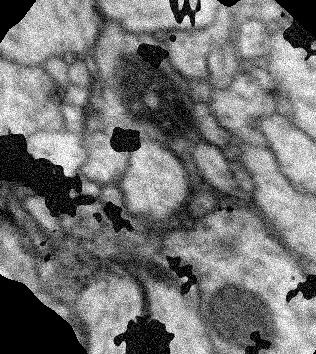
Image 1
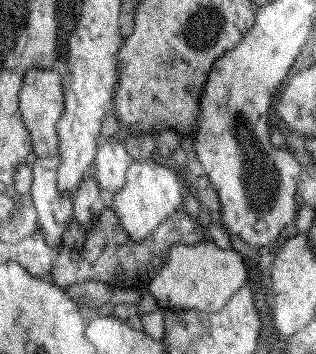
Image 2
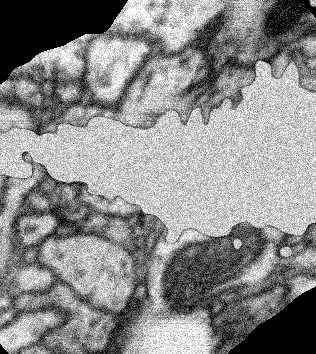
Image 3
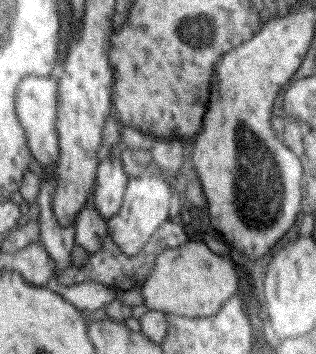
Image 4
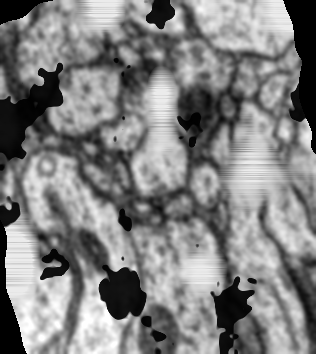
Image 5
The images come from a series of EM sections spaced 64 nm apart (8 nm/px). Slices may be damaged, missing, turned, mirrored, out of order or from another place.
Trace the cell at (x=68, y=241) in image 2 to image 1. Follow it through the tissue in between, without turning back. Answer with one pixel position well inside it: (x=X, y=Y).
(x=200, y=90)

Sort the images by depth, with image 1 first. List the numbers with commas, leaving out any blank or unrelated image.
1, 5, 2, 4, 3

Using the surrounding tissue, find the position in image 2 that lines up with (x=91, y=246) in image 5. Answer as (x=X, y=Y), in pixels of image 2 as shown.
(x=240, y=129)

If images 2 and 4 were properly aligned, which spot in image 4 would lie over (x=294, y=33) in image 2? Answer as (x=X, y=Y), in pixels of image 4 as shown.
(x=302, y=36)

